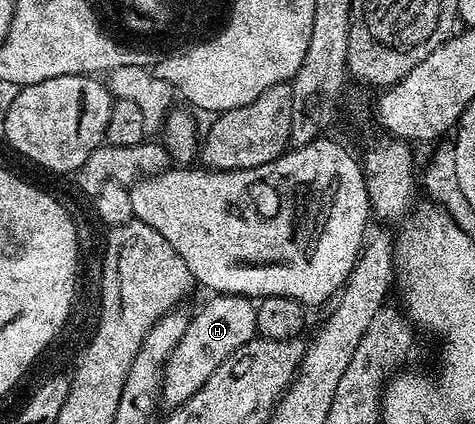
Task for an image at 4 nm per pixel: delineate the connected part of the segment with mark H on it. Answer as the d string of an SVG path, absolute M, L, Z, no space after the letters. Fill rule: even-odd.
M219 293L211 296L212 300L195 316L191 316L188 329L182 341L172 351L172 356L164 363L162 382L158 387L159 394L164 394L168 405L179 405L186 402L242 345L246 345L251 339L257 338L256 334L256 303L246 295L222 295Z

